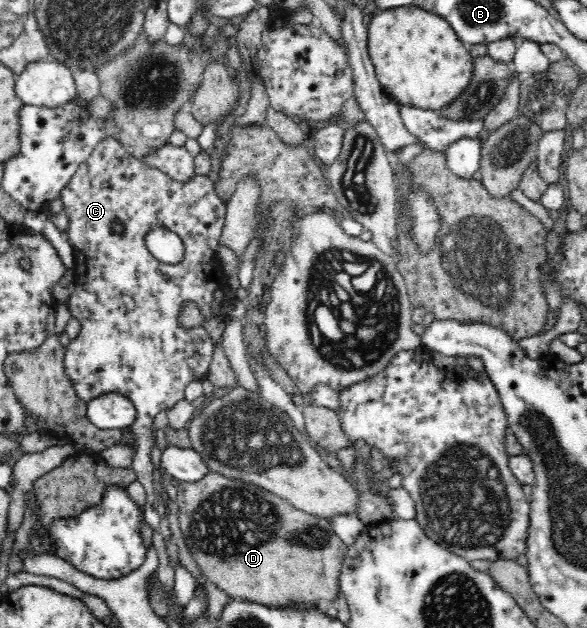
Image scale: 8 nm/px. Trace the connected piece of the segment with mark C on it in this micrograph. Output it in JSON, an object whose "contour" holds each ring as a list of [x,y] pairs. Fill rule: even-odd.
{"contour":[[[106,137],[96,144],[96,147],[92,150],[88,159],[85,159],[84,163],[79,165],[76,173],[67,183],[67,187],[60,193],[60,199],[64,204],[63,211],[68,218],[68,226],[64,229],[63,235],[74,249],[73,252],[76,262],[75,276],[78,283],[76,289],[72,292],[72,295],[64,304],[66,309],[70,312],[71,317],[74,317],[76,321],[79,321],[80,327],[82,328],[79,337],[74,341],[70,341],[65,349],[64,366],[66,366],[68,378],[72,378],[72,386],[76,388],[76,394],[78,394],[78,396],[83,400],[88,402],[91,399],[100,397],[100,395],[117,393],[123,395],[135,405],[136,419],[134,423],[132,423],[130,429],[136,448],[133,455],[131,469],[134,471],[134,474],[136,474],[137,482],[141,483],[142,487],[145,489],[146,505],[144,505],[144,509],[142,510],[142,517],[144,517],[146,522],[148,522],[148,525],[152,527],[152,530],[155,530],[159,527],[160,519],[162,519],[164,511],[160,506],[160,494],[157,490],[157,471],[152,462],[152,451],[154,451],[154,447],[156,447],[157,431],[154,428],[154,421],[156,421],[156,415],[158,415],[158,413],[162,413],[162,411],[166,412],[175,403],[178,403],[178,401],[185,398],[185,387],[189,383],[206,380],[206,375],[208,375],[212,363],[213,347],[215,346],[215,343],[212,340],[213,337],[210,337],[210,333],[208,333],[206,329],[198,327],[195,329],[186,329],[186,331],[184,331],[184,329],[178,325],[180,303],[184,303],[184,301],[194,301],[194,303],[198,303],[198,305],[202,307],[202,314],[204,314],[204,317],[208,320],[212,319],[212,317],[214,317],[214,319],[216,319],[216,317],[220,319],[220,316],[216,315],[212,310],[214,309],[212,305],[214,305],[214,301],[216,301],[216,293],[218,293],[218,291],[224,295],[224,300],[228,304],[228,308],[229,303],[231,301],[236,301],[237,299],[236,295],[231,298],[225,297],[228,288],[228,276],[223,272],[223,267],[221,266],[218,256],[218,249],[221,246],[220,241],[225,225],[227,208],[215,191],[215,182],[212,182],[208,176],[194,174],[191,178],[188,178],[183,182],[173,180],[167,175],[164,175],[160,170],[145,167],[138,158],[130,155],[119,144],[119,142],[114,139],[114,137]],[[115,225],[122,226],[122,231],[120,233],[114,231]],[[158,229],[168,229],[168,231],[176,233],[183,240],[185,257],[181,263],[168,266],[152,258],[150,251],[147,249],[146,237],[153,230]]]}

